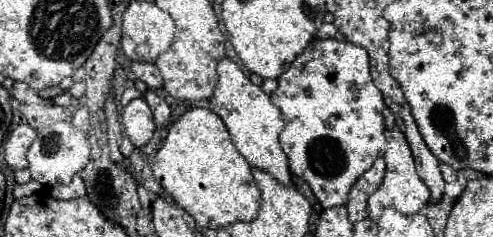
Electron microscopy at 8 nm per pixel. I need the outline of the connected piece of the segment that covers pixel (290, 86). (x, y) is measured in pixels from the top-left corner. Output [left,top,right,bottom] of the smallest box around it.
[270,38,386,208]

